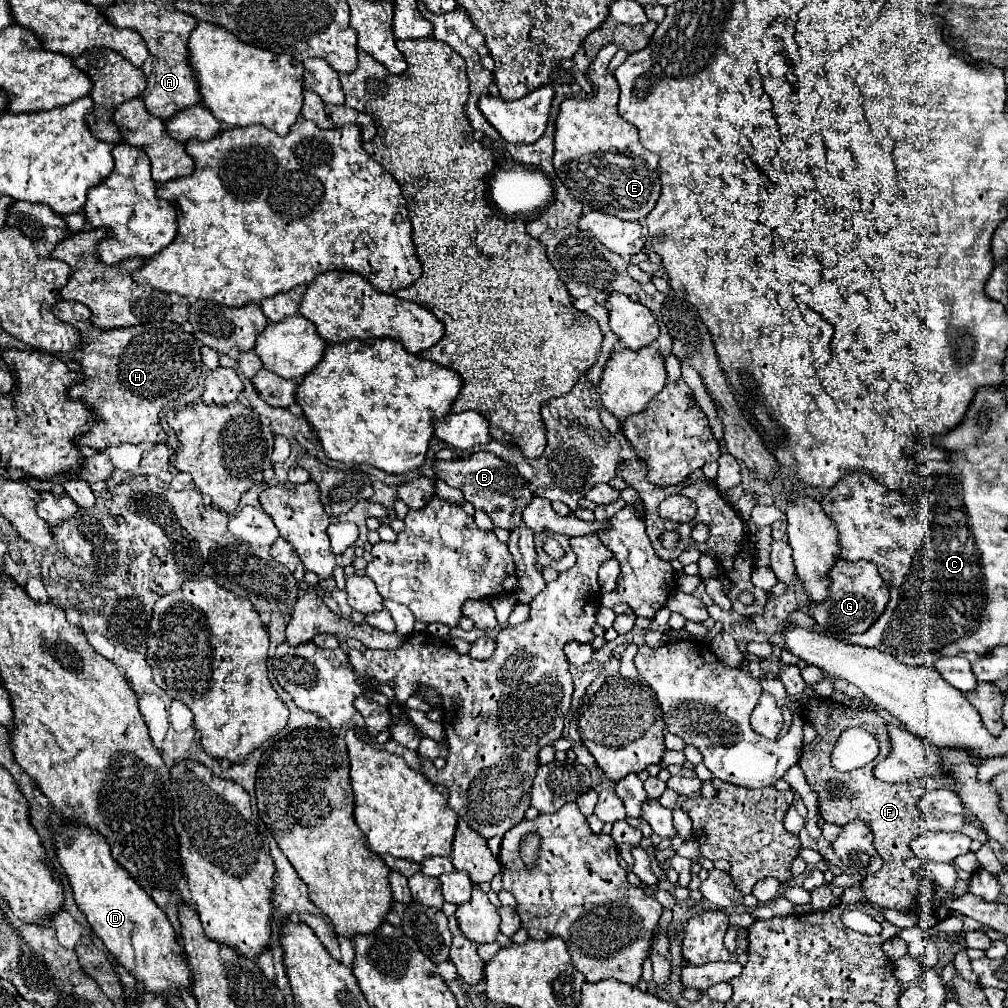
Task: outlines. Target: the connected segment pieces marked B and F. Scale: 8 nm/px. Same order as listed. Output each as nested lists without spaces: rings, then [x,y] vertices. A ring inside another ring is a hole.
[[[476,452],[468,458],[442,462],[438,460],[434,464],[436,476],[444,480],[448,486],[458,488],[464,492],[464,498],[476,508],[490,516],[494,526],[514,530],[518,522],[522,522],[522,512],[534,498],[534,492],[530,490],[530,482],[522,478],[516,470],[516,466],[506,464],[502,458],[494,456],[492,452]]]
[[[818,698],[818,700],[812,700],[806,704],[806,722],[814,724],[818,736],[812,744],[802,748],[802,756],[800,756],[798,764],[804,772],[810,788],[820,798],[820,816],[826,822],[834,822],[834,824],[842,824],[842,826],[848,824],[850,820],[862,820],[864,824],[868,824],[868,828],[874,834],[874,848],[878,850],[878,854],[884,860],[882,868],[876,874],[870,874],[862,882],[864,898],[870,902],[876,902],[880,906],[886,906],[886,908],[920,914],[920,906],[918,906],[920,876],[918,876],[918,872],[910,870],[904,862],[914,856],[908,840],[916,838],[920,834],[920,822],[926,816],[916,806],[918,798],[926,792],[924,784],[918,779],[911,781],[910,784],[888,784],[874,776],[874,766],[890,754],[890,738],[888,738],[888,730],[886,730],[886,720],[882,716],[878,716],[876,712],[846,710],[838,702]],[[848,726],[860,726],[860,728],[872,732],[872,736],[880,742],[880,754],[874,762],[866,764],[864,768],[844,774],[844,772],[836,772],[836,768],[830,762],[830,754],[832,754],[832,748],[838,742],[840,734]]]

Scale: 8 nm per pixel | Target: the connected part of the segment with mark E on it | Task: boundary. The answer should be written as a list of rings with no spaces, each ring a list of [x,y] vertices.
[[[606,44],[590,64],[590,78],[596,94],[590,99],[569,98],[560,105],[554,140],[554,170],[570,194],[592,210],[620,220],[646,218],[660,196],[660,158],[638,140],[638,130],[618,116],[618,82],[608,72],[608,64],[618,46]]]

